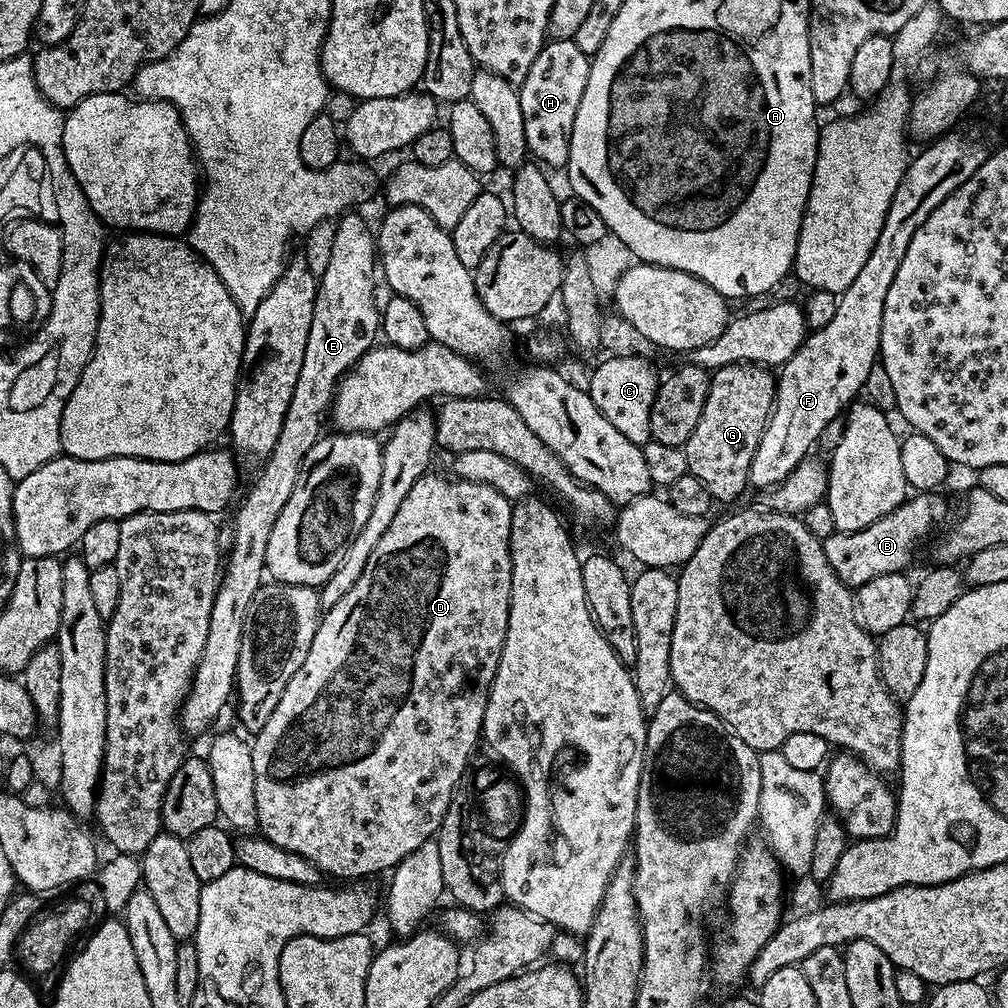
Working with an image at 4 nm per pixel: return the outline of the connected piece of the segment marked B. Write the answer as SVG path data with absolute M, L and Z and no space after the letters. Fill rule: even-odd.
M936 490L912 494L890 514L878 518L869 528L857 532L837 532L822 541L826 562L838 574L842 583L857 590L879 575L903 573L912 560L916 547L932 532L935 524L943 525L948 516L948 504ZM916 495L916 496L915 496Z

